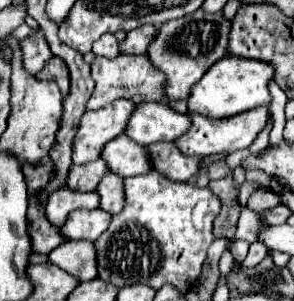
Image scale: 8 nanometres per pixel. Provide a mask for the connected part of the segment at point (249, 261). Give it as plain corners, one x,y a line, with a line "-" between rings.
259,242
251,244
249,254
247,254
247,258
243,260
243,266
255,266
255,264
259,264
259,262
265,258
265,254
267,254
267,250
265,250
263,244
259,244

